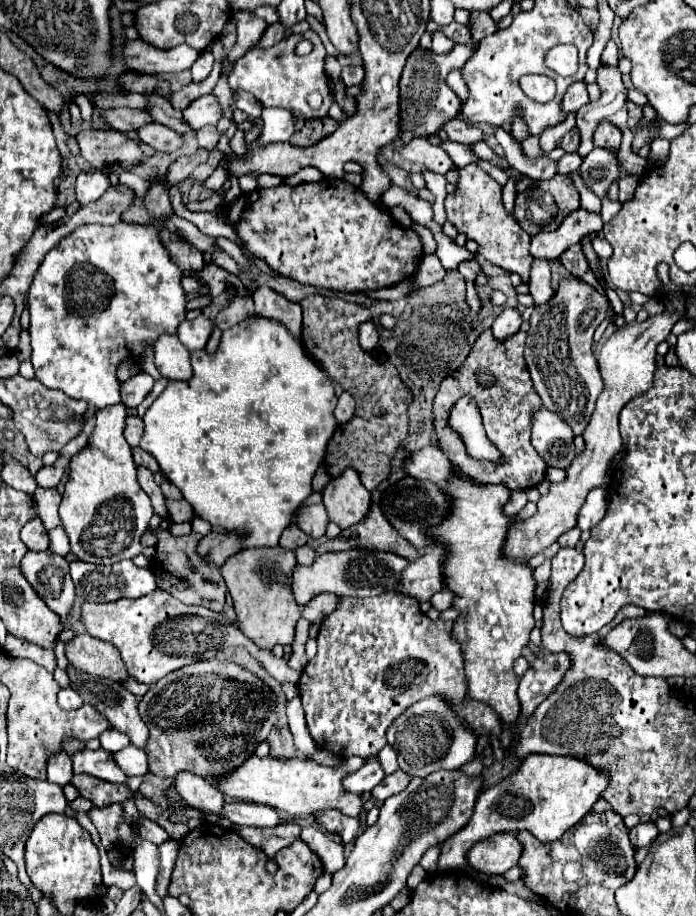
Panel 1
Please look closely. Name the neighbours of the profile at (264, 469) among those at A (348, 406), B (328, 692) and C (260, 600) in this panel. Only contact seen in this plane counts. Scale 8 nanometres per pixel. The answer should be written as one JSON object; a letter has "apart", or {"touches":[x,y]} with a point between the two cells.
{"A":{"touches":[334,413]},"B":"apart","C":{"touches":[259,546]}}

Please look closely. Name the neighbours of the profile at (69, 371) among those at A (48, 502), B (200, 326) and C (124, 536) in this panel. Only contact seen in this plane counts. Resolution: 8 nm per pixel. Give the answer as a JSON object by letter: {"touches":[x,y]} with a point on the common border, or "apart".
{"A":"apart","B":{"touches":[178,325]},"C":{"touches":[105,406]}}

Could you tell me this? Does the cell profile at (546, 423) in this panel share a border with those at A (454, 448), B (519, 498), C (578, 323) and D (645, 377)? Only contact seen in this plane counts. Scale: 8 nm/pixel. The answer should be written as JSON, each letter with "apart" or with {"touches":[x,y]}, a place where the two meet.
{"A":{"touches":[530,437]},"B":"apart","C":{"touches":[561,418]},"D":{"touches":[571,462]}}

